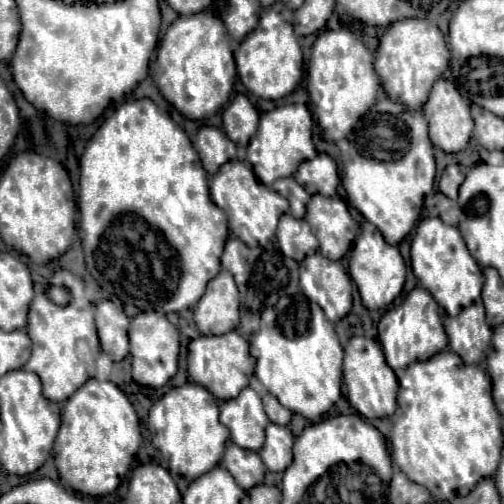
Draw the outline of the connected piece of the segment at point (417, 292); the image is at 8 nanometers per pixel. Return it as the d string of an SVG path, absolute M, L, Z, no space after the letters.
M422 287L412 289L399 304L384 313L378 323L378 339L382 343L386 362L392 369L404 369L414 361L424 361L434 353L444 351L448 345L448 339L438 315L438 305L434 297Z

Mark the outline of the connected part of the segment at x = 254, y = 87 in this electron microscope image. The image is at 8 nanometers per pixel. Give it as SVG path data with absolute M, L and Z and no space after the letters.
M282 3L264 11L258 27L248 33L234 51L234 59L240 81L256 97L276 101L292 93L302 79L302 49L292 27L292 11L286 9Z

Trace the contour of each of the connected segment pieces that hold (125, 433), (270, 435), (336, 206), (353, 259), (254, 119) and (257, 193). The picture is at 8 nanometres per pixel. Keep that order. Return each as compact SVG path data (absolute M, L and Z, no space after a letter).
M90 379L66 399L52 455L64 485L84 495L108 495L138 464L140 443L140 421L128 397L114 383Z
M268 423L266 427L266 441L258 451L262 461L266 463L268 471L284 471L292 461L292 443L294 437L288 427Z
M312 195L304 219L320 241L320 253L332 261L344 257L358 231L356 221L350 217L348 207L340 197Z
M364 223L362 231L354 243L352 255L350 255L350 277L356 283L362 303L366 309L382 309L386 305L390 305L404 287L404 279L406 279L406 265L404 259L398 251L398 247L388 245L382 237L382 233L372 225L372 223Z
M236 95L222 113L222 131L238 147L246 147L258 129L258 111L246 95Z
M226 161L214 177L210 177L210 199L228 215L230 235L242 239L248 247L266 245L274 233L280 215L288 213L288 201L274 189L262 185L246 161Z

